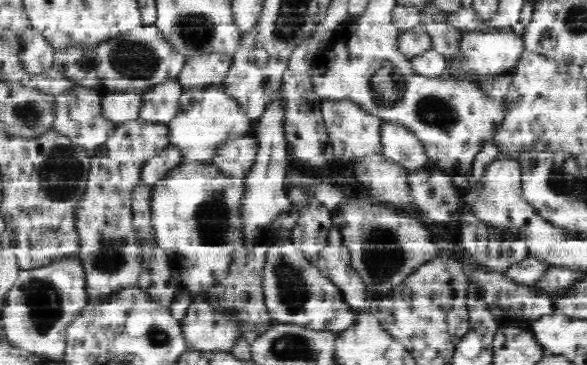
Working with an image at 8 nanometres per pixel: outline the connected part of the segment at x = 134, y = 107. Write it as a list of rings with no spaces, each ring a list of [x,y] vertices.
[[[141,89],[107,91],[105,98],[101,98],[106,118],[110,118],[116,125],[138,118],[143,104],[144,92],[146,91],[142,91]]]

